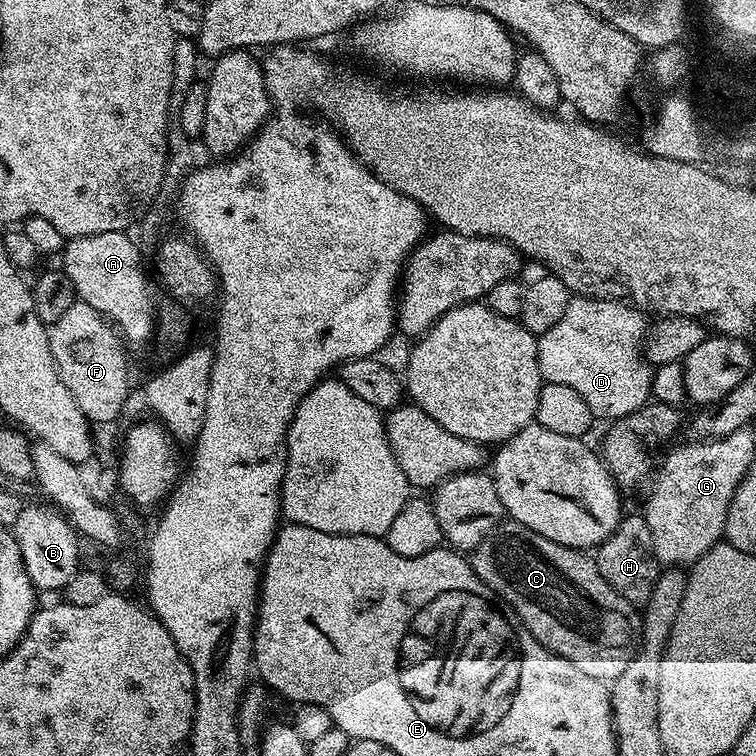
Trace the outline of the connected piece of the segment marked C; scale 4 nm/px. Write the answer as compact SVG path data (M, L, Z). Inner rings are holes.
M508 518L497 524L496 529L470 552L470 563L478 578L486 582L518 614L518 618L534 634L534 638L548 652L574 662L582 674L613 682L626 670L632 660L632 627L637 627L637 609L622 594L618 594L602 578L595 559L587 551L542 538L534 530L522 526L517 520Z

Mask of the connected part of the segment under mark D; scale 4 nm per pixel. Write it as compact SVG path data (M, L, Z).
M574 296L558 322L537 339L536 357L541 379L548 384L571 386L586 401L593 419L611 422L649 403L653 369L643 357L642 343L647 332L645 313L635 305L607 297Z

